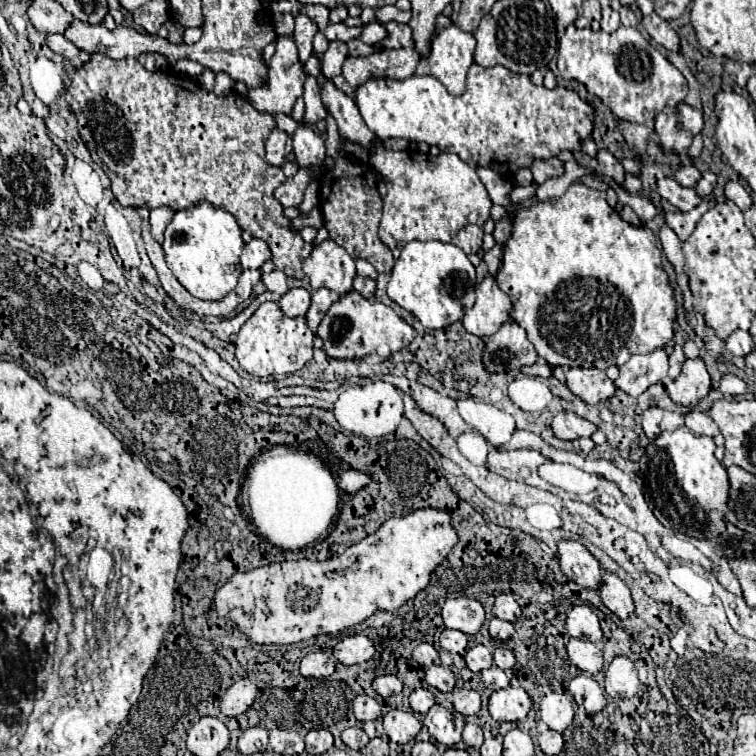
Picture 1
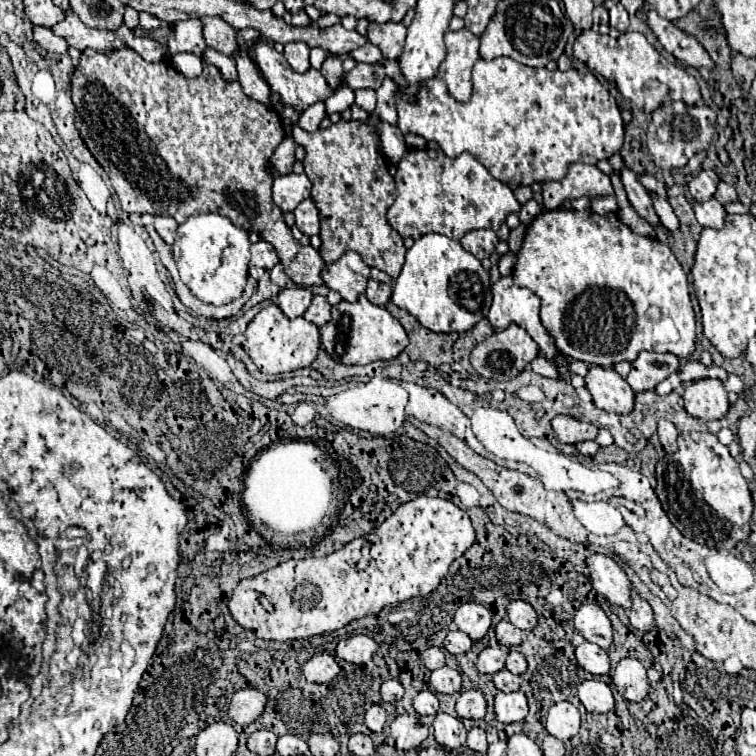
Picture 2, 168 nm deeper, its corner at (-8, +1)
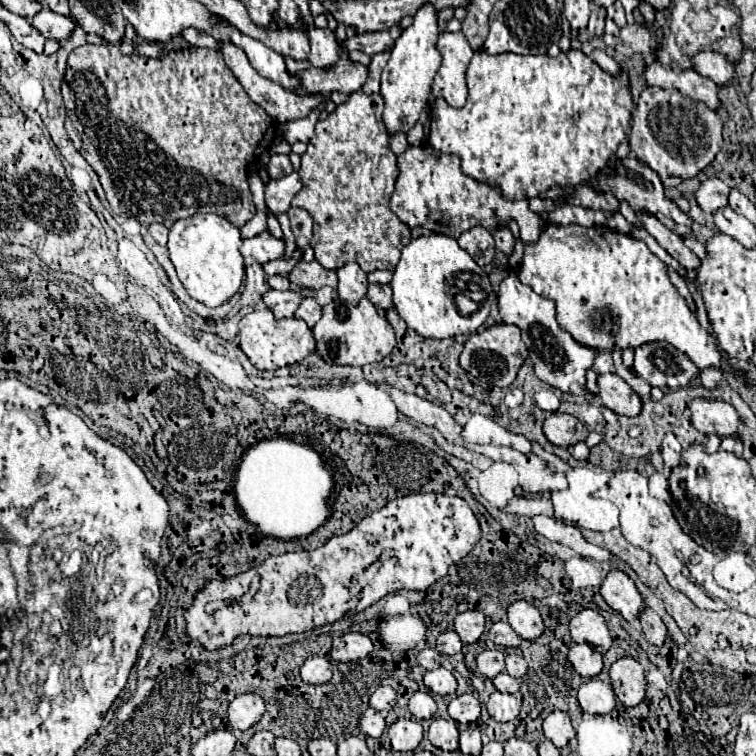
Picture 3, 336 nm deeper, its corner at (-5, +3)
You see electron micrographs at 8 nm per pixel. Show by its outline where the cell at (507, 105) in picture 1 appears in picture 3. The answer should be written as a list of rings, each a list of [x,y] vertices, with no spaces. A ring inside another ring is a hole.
[[[479,49],[466,71],[466,83],[468,86],[467,105],[463,109],[449,107],[443,99],[433,99],[429,103],[429,117],[431,117],[431,133],[429,133],[429,143],[435,151],[457,155],[461,159],[461,171],[469,175],[471,179],[479,183],[487,183],[491,187],[501,189],[501,195],[509,201],[519,201],[519,199],[531,199],[537,197],[539,193],[545,193],[551,187],[575,187],[591,177],[595,177],[601,171],[601,153],[603,153],[603,167],[607,167],[607,161],[611,155],[617,151],[617,147],[625,141],[627,129],[631,127],[631,109],[633,109],[633,99],[631,99],[631,79],[627,71],[619,71],[619,75],[609,75],[603,71],[595,61],[591,61],[583,51],[579,49],[569,49],[561,51],[557,57],[545,55],[517,55],[517,53],[501,53],[501,55],[489,55],[483,49]]]

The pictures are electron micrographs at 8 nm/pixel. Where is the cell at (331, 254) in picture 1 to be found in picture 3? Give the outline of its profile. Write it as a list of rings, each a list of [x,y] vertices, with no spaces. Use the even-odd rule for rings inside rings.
[[[347,263],[337,271],[339,297],[349,303],[359,303],[367,295],[367,273],[357,263]]]

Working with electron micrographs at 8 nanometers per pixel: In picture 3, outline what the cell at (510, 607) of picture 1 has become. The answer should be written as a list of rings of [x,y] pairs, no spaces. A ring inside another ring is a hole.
[[[527,601],[511,603],[507,609],[507,617],[509,625],[521,639],[537,639],[545,629],[537,607]]]

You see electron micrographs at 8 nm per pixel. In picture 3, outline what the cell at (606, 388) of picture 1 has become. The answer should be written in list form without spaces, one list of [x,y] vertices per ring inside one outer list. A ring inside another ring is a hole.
[[[615,373],[599,375],[599,397],[605,407],[615,411],[617,415],[635,417],[641,413],[639,395],[625,383],[623,377]]]

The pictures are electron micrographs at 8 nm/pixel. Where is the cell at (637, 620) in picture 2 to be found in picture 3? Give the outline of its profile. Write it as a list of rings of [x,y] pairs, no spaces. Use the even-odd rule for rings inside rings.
[[[645,609],[645,611],[641,613],[641,617],[639,617],[639,623],[641,623],[643,635],[645,635],[645,639],[647,639],[649,643],[653,643],[653,645],[663,645],[663,643],[665,643],[665,637],[667,637],[669,633],[667,633],[665,623],[661,621],[661,617],[659,617],[655,611]]]

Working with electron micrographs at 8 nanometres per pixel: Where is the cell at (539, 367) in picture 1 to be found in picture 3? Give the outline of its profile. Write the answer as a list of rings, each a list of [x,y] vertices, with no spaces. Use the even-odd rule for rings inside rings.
[[[610,351],[599,352],[599,357],[595,359],[592,370],[599,373],[615,373],[615,366]]]

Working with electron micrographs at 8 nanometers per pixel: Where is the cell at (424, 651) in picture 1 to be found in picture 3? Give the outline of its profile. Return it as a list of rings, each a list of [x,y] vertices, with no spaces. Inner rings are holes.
[[[427,647],[427,649],[423,649],[423,651],[417,653],[417,663],[419,663],[425,671],[431,671],[431,669],[441,667],[441,655],[439,655],[435,649]]]

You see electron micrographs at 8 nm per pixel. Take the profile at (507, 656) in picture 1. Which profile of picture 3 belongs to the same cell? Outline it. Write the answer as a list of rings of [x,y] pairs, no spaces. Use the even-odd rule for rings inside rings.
[[[511,653],[511,655],[505,657],[505,663],[507,663],[507,673],[511,677],[523,677],[527,673],[527,663],[525,663],[525,659],[521,655]]]

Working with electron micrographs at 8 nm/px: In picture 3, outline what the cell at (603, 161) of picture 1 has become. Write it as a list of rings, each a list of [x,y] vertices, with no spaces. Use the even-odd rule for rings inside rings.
[[[637,213],[639,221],[643,223],[643,227],[657,239],[657,243],[671,255],[675,257],[685,269],[699,269],[701,259],[683,243],[683,239],[675,233],[671,233],[663,223],[659,223],[653,215],[647,213]]]

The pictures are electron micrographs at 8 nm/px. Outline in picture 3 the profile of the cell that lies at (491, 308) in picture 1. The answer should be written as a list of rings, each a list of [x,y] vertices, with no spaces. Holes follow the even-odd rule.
[[[511,271],[511,275],[503,279],[499,287],[499,313],[503,323],[513,323],[523,331],[523,341],[527,343],[535,377],[563,393],[571,393],[569,387],[573,383],[585,387],[585,375],[593,367],[599,351],[575,341],[567,331],[563,331],[555,319],[555,303],[537,295],[531,287],[525,287],[517,279],[515,271]]]

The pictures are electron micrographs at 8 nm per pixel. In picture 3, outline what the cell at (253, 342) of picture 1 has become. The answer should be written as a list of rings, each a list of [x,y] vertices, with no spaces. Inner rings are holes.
[[[255,307],[253,313],[245,315],[239,321],[239,347],[257,369],[267,371],[305,359],[309,353],[315,351],[315,339],[305,321],[299,321],[295,317],[275,319],[267,307]]]

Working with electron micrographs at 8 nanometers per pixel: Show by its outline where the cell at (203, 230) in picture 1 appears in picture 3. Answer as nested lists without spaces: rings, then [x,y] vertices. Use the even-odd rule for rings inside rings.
[[[195,213],[193,217],[179,219],[169,229],[167,249],[177,277],[185,285],[187,293],[207,307],[219,307],[227,303],[242,285],[245,267],[239,251],[241,243],[239,229],[225,217],[213,213]]]

